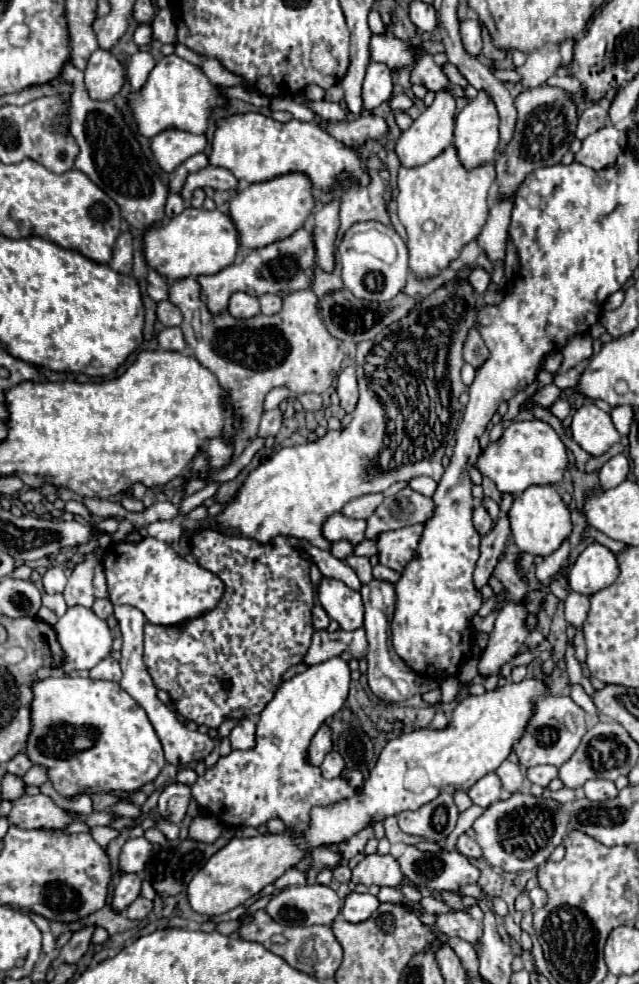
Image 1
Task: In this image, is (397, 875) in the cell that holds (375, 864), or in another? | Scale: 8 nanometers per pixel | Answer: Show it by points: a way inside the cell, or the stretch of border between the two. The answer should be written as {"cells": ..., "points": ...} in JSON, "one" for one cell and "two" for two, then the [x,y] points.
{"cells":"one","points":[[381,881]]}

